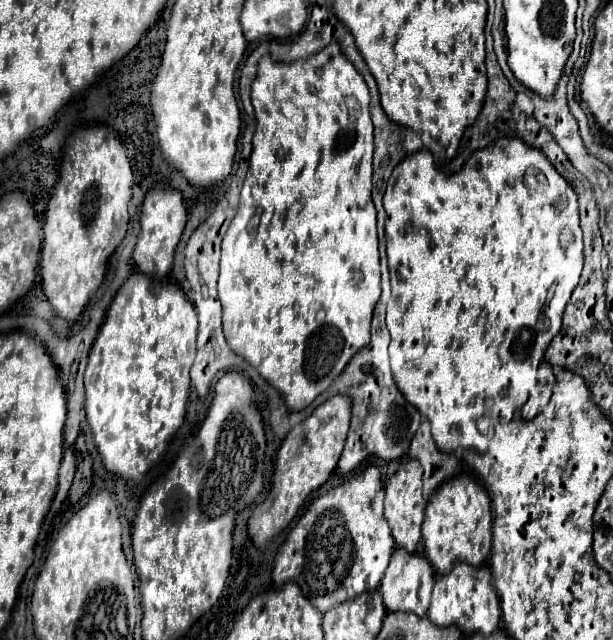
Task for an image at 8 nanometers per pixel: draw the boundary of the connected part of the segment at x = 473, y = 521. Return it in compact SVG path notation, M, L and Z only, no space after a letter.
M459 475L443 483L429 499L423 521L425 555L429 557L435 573L449 573L455 561L481 567L491 553L491 525L491 501L479 479L471 475Z

